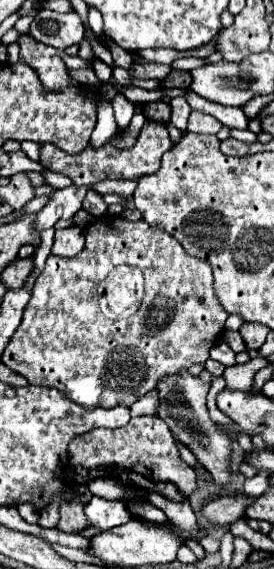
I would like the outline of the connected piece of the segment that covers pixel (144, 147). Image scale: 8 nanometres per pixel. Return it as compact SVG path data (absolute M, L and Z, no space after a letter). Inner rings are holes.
M146 121L142 131L140 131L140 137L136 141L136 145L132 149L126 149L126 151L120 151L112 145L104 145L100 149L92 149L90 145L78 153L78 155L68 155L64 151L60 151L58 147L46 143L42 145L42 159L40 163L56 173L64 173L68 175L74 185L92 185L96 181L104 181L104 179L138 179L140 175L150 175L150 173L156 173L158 167L160 167L160 157L164 151L168 151L172 147L172 139L168 135L168 129L164 123L158 123L158 121Z

